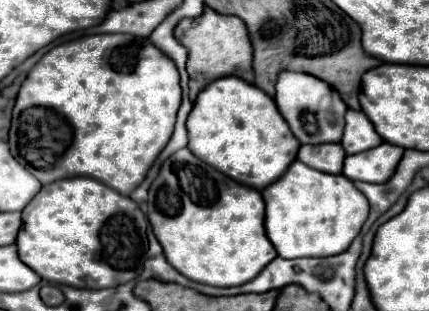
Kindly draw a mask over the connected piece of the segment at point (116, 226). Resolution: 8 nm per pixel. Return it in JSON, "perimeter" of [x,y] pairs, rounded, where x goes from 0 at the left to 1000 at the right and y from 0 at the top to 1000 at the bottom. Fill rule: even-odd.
{"perimeter":[[[170,569],[142,576],[114,595],[100,595],[96,614],[72,640],[54,672],[54,743],[63,762],[40,762],[44,833],[68,852],[91,891],[147,910],[184,929],[240,929],[273,923],[282,910],[249,904],[310,904],[329,865],[343,807],[343,698],[319,666],[319,653],[282,621],[268,621],[259,601],[221,582],[212,569]]]}

